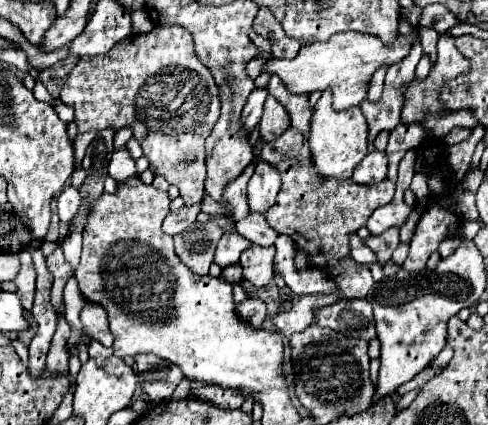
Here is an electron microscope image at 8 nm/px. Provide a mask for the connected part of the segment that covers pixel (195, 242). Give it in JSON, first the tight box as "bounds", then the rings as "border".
{"bounds":[174,224,222,274],"border":[[[202,224],[194,234],[176,234],[174,246],[178,258],[196,274],[208,274],[210,264],[214,262],[214,248],[222,236],[222,230],[216,224]]]}

